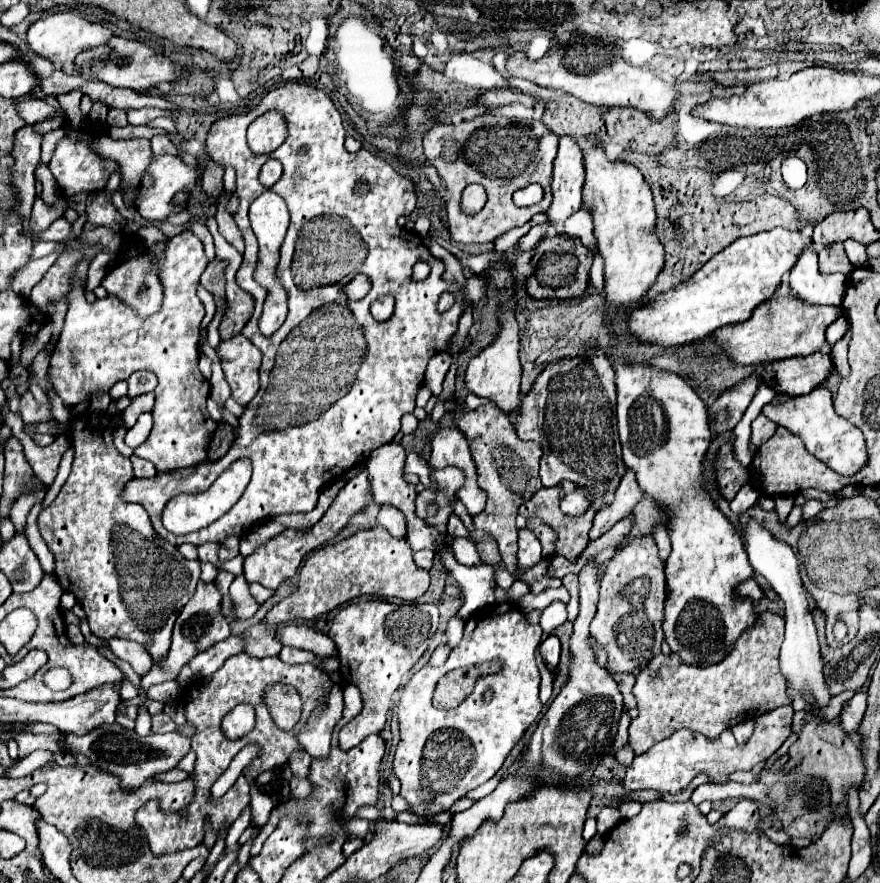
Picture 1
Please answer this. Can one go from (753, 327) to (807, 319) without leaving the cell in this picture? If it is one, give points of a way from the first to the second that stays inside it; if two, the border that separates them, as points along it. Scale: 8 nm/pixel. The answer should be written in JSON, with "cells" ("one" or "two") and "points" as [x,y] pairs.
{"cells":"one","points":[[780,332]]}

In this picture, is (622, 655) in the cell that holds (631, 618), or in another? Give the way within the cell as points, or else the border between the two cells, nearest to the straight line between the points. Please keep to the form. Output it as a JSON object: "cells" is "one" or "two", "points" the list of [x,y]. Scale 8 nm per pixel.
{"cells":"one","points":[[625,655]]}

